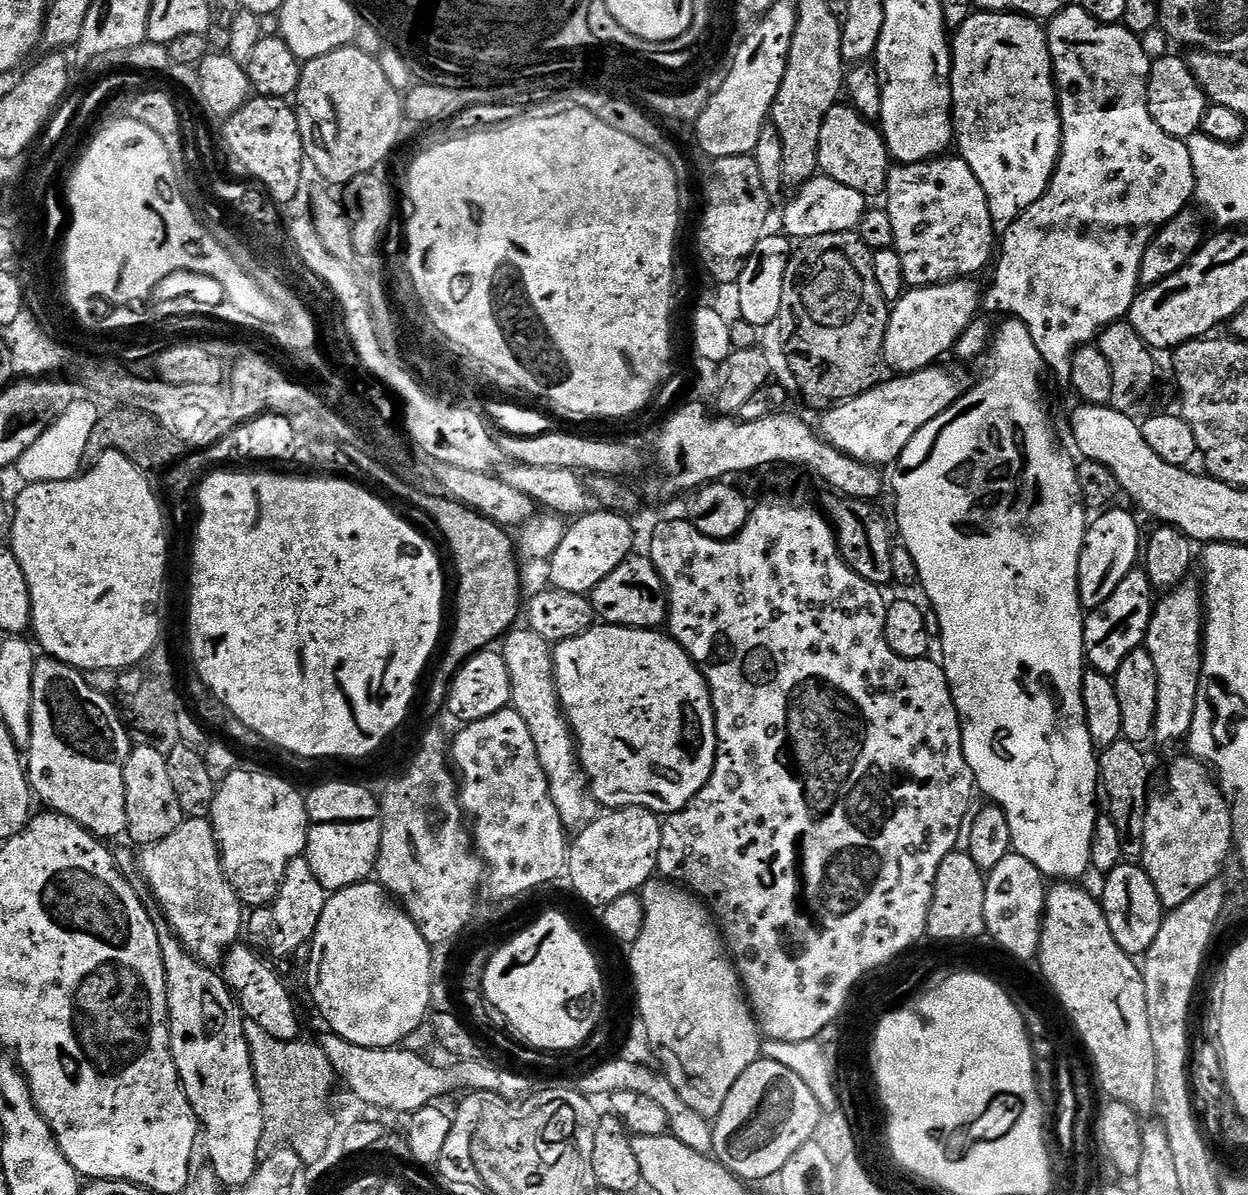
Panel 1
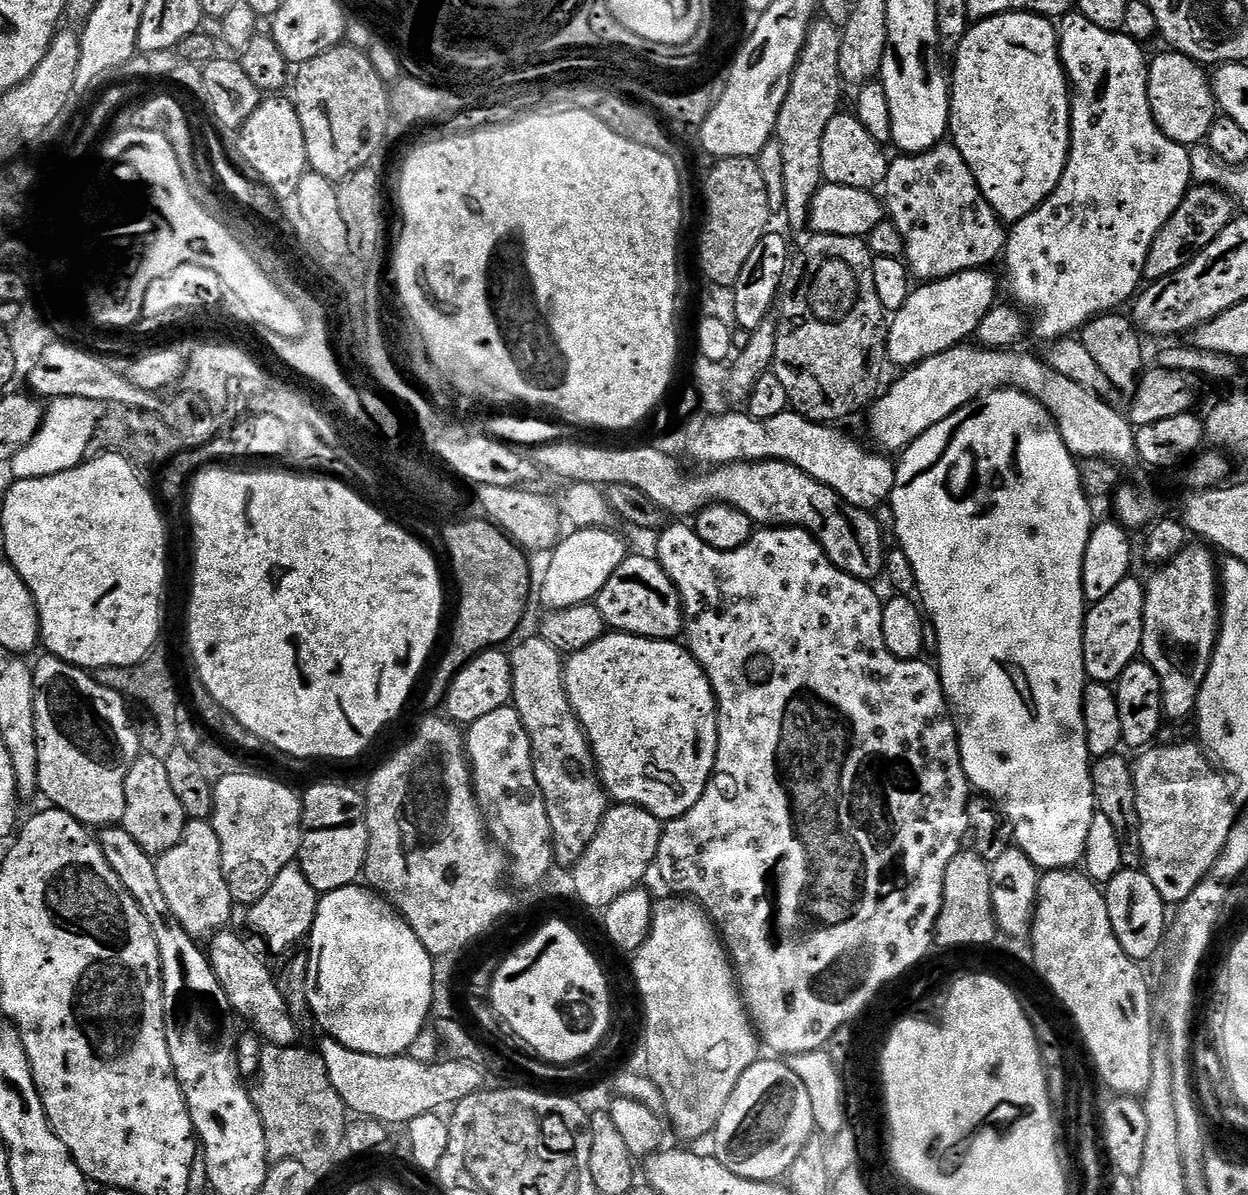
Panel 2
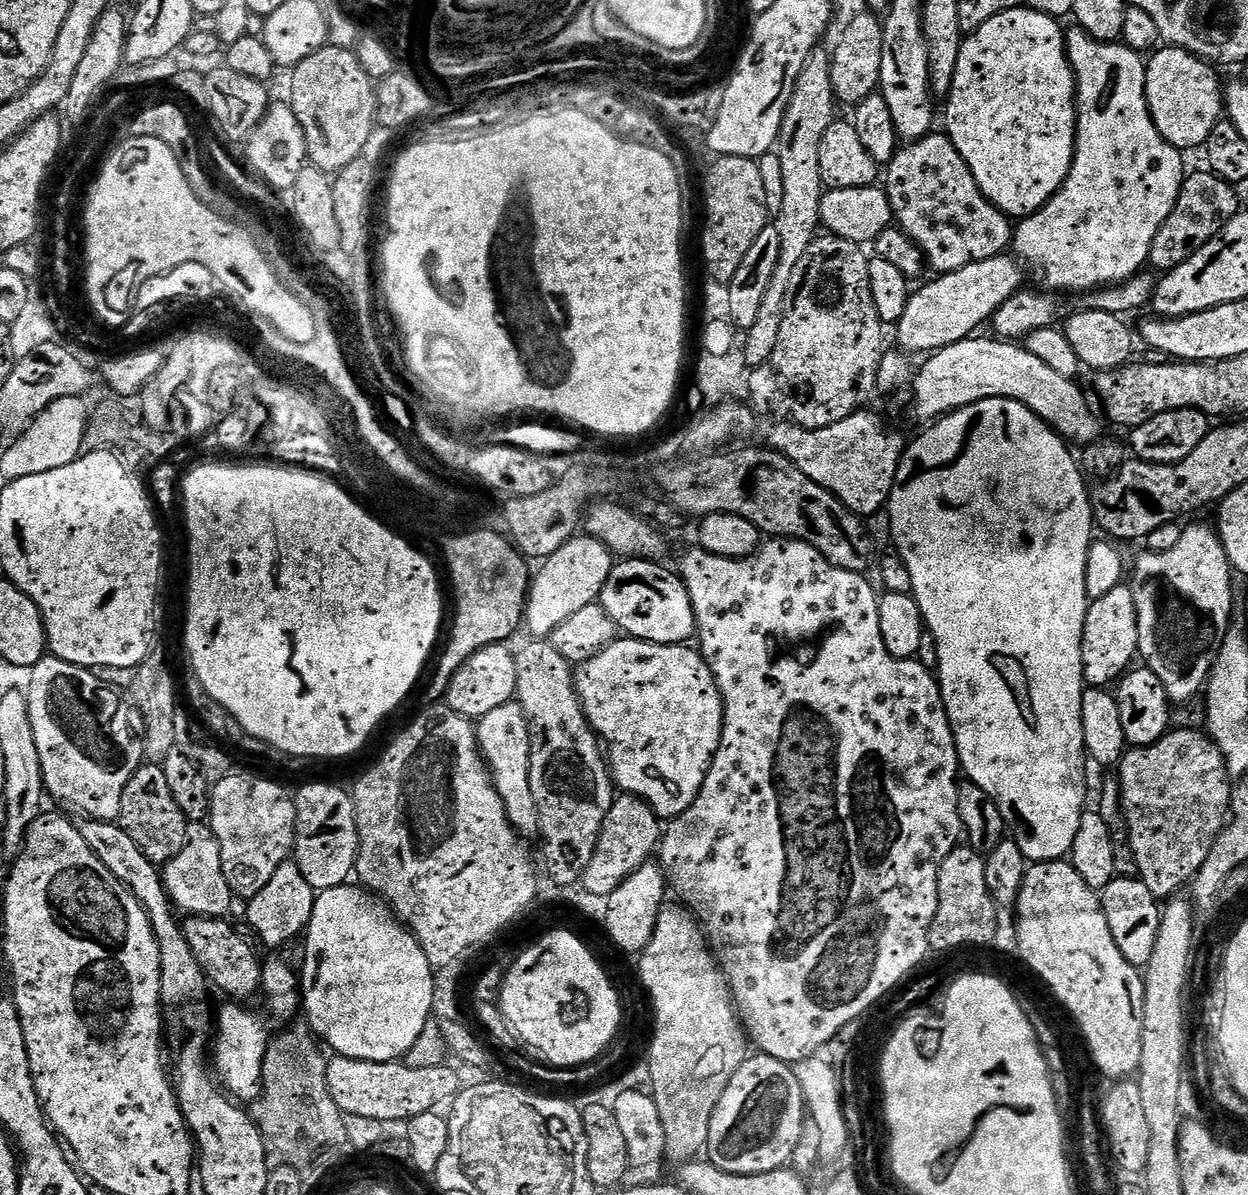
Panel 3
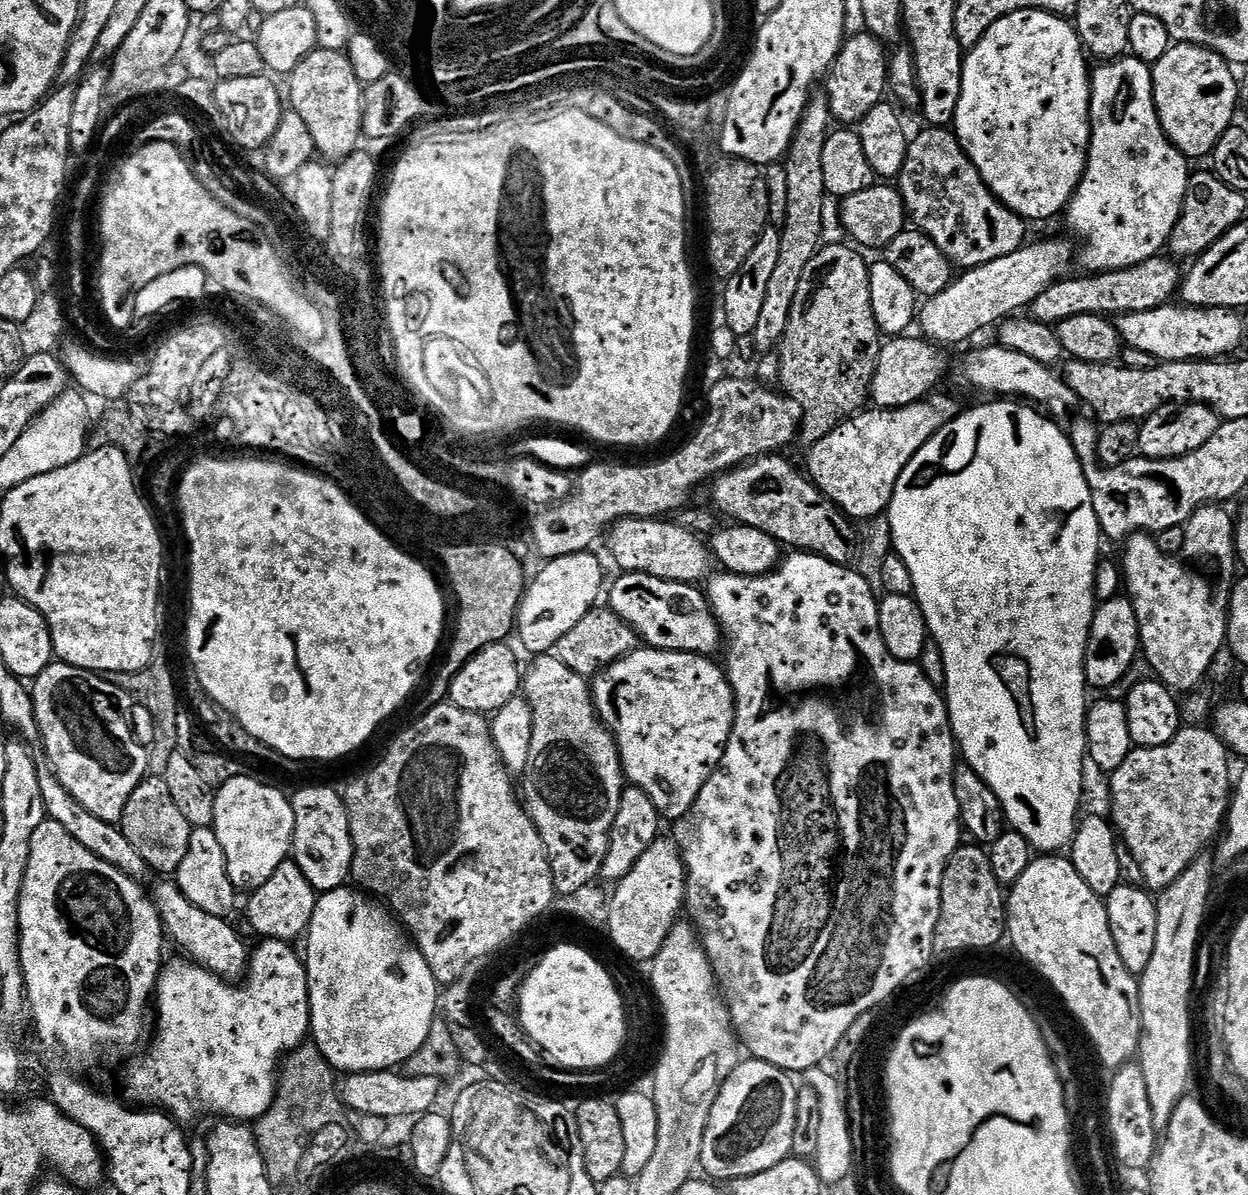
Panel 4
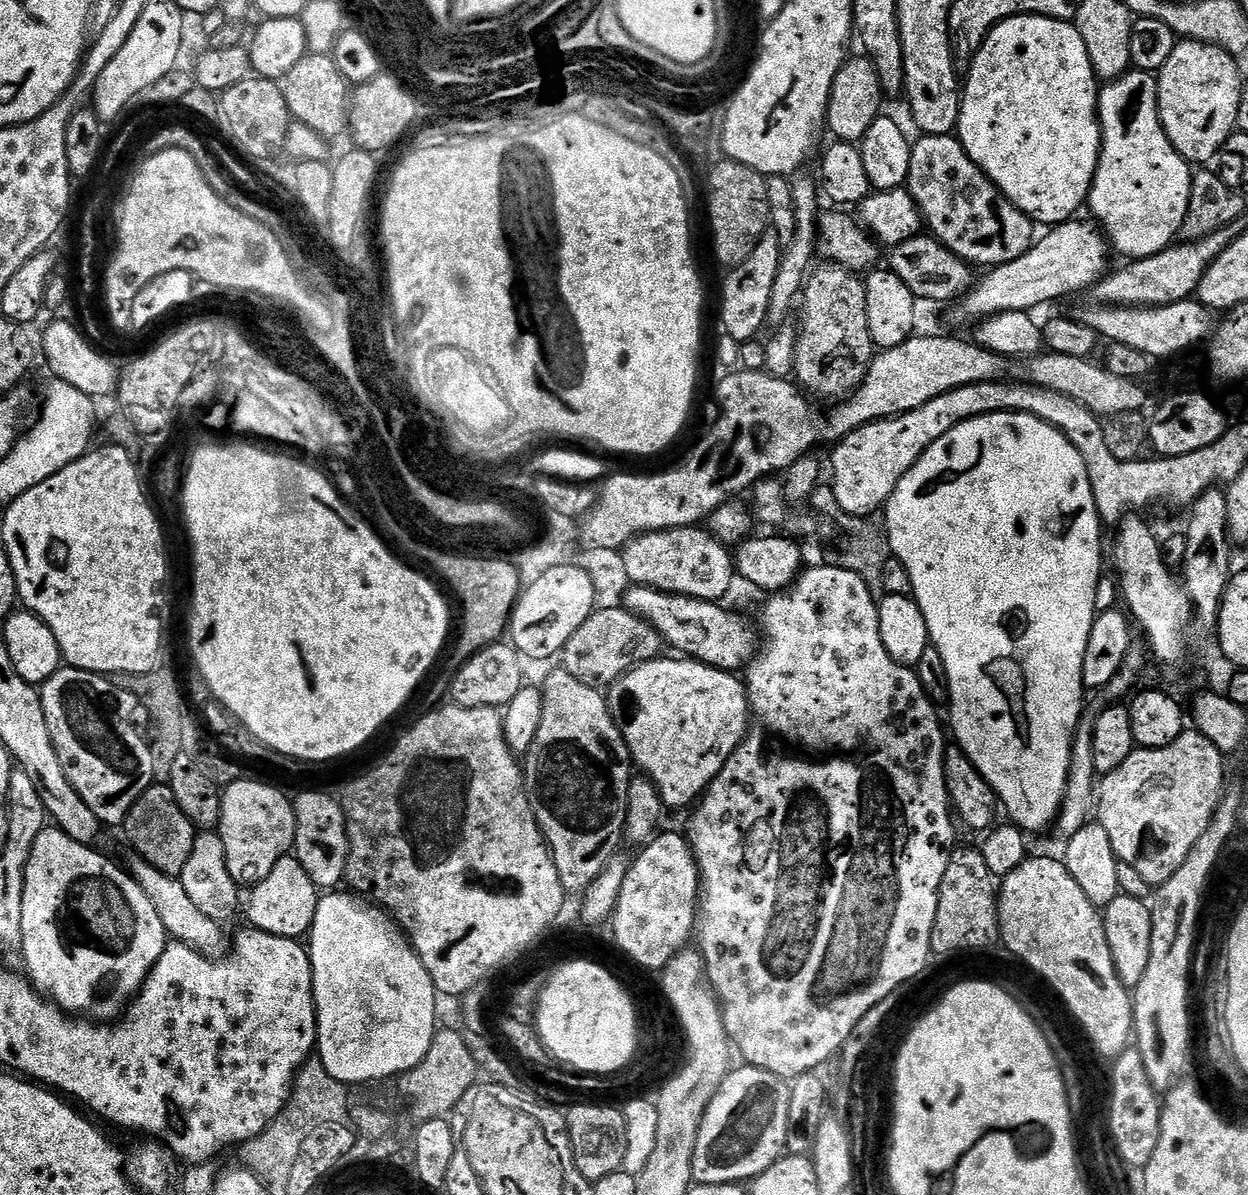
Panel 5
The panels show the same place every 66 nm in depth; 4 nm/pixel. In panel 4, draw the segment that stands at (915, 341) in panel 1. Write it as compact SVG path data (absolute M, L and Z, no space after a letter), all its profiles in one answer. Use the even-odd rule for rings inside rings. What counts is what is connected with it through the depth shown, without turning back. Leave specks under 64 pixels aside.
M1044 240L1041 244L1029 243L1023 248L1019 248L1014 254L1006 254L1006 258L994 258L994 262L986 262L977 268L970 268L961 271L953 279L942 294L933 296L923 301L918 312L918 328L927 339L941 345L960 344L963 340L971 338L975 332L980 332L983 328L999 325L1005 318L1011 317L1019 308L1027 309L1055 280L1063 280L1069 275L1068 267L1074 264L1074 248L1064 240Z

